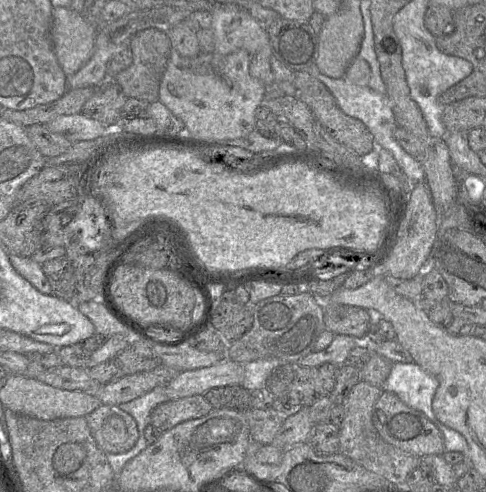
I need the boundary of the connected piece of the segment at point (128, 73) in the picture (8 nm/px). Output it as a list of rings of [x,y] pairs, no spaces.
[[[155,28],[141,30],[131,37],[129,49],[132,53],[132,64],[117,74],[114,81],[121,87],[127,98],[136,98],[148,103],[158,101],[160,82],[171,54],[168,32]]]

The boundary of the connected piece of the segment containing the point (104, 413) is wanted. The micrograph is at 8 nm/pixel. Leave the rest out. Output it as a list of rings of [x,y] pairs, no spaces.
[[[101,404],[86,416],[91,435],[104,453],[129,451],[138,440],[135,419],[117,405]]]

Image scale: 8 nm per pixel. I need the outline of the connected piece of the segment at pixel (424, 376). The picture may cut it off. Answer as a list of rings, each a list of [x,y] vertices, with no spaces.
[[[394,362],[381,389],[396,394],[406,405],[423,412],[431,422],[435,419],[438,423],[432,408],[438,385],[437,378],[416,363]]]

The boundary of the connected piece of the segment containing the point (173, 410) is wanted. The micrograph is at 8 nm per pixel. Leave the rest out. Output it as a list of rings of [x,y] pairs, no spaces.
[[[203,395],[169,400],[151,412],[150,424],[161,431],[166,431],[184,421],[203,417],[213,409]]]

